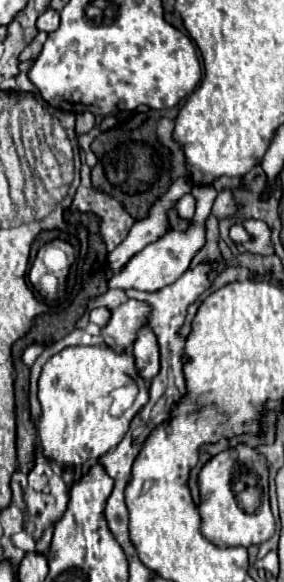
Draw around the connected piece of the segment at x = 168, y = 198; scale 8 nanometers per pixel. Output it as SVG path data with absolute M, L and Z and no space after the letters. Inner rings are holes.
M179 178L159 200L155 200L147 212L145 218L135 220L135 224L131 226L131 230L127 232L125 240L113 250L109 252L109 268L113 270L113 274L117 274L127 260L137 254L139 250L143 250L147 244L159 240L161 236L165 236L169 232L169 210L175 206L175 202L183 196L191 192L191 184L187 178Z

